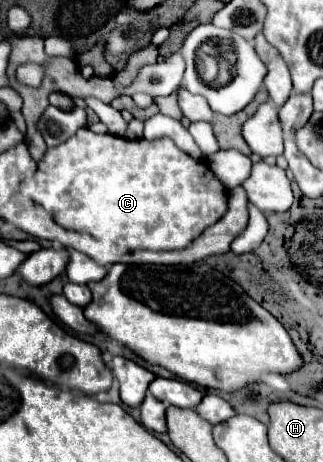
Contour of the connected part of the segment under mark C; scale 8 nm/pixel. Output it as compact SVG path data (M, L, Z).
M79 128L69 140L47 148L45 158L37 162L37 170L21 182L21 192L49 210L63 228L89 234L95 240L111 240L131 250L187 248L209 224L215 224L227 212L225 186L213 176L209 166L199 166L199 162L179 150L171 138L129 140L95 134L89 128Z

